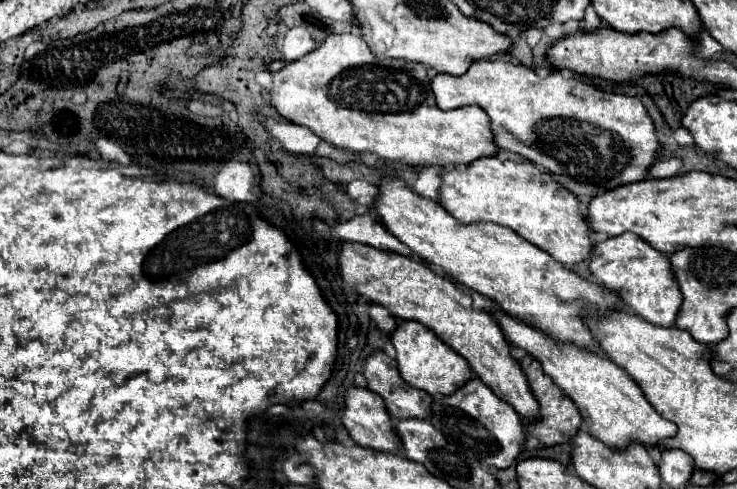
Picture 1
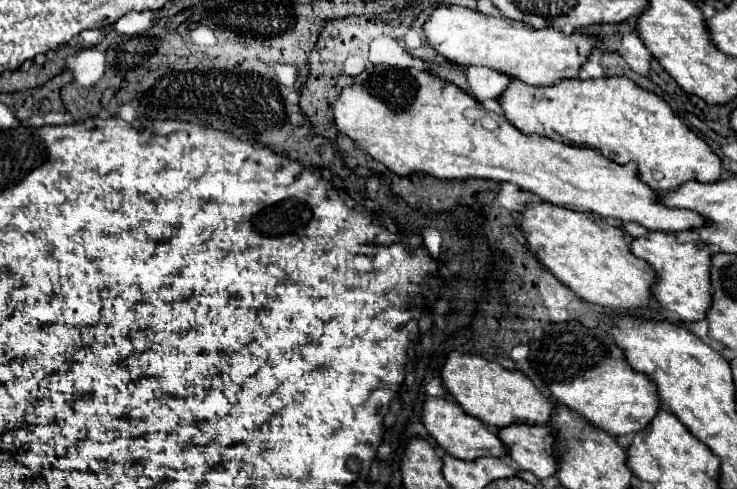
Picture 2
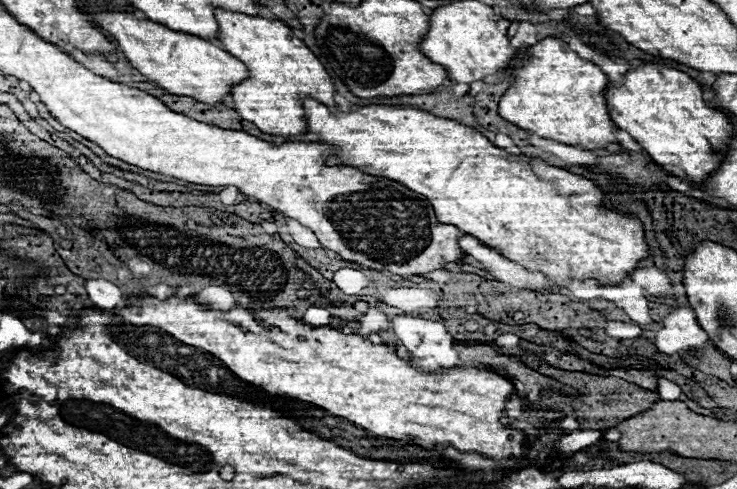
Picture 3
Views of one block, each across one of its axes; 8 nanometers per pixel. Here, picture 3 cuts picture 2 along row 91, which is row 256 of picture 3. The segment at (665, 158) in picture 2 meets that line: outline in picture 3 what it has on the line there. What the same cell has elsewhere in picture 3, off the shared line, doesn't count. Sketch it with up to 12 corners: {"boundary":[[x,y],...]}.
{"boundary":[[302,98],[308,134],[554,282],[614,286],[642,222],[412,106]]}

